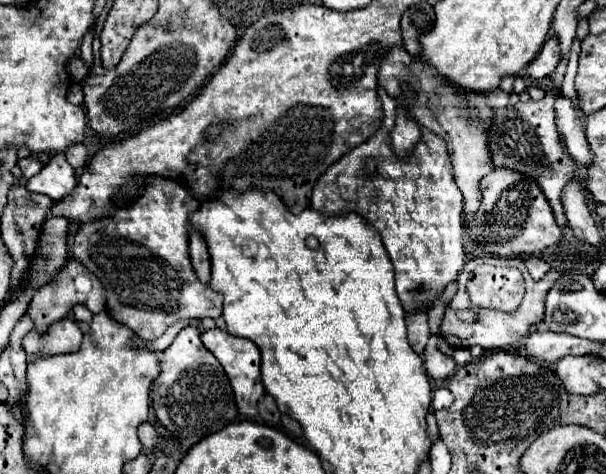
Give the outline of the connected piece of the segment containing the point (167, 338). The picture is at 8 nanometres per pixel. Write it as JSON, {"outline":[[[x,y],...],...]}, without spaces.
{"outline":[[[181,320],[180,322],[170,326],[170,328],[168,328],[168,330],[160,338],[154,340],[154,342],[144,342],[144,340],[140,340],[140,342],[142,342],[144,350],[148,350],[148,352],[164,351],[173,342],[174,338],[178,335],[180,330],[186,326],[200,328],[200,320]]]}

